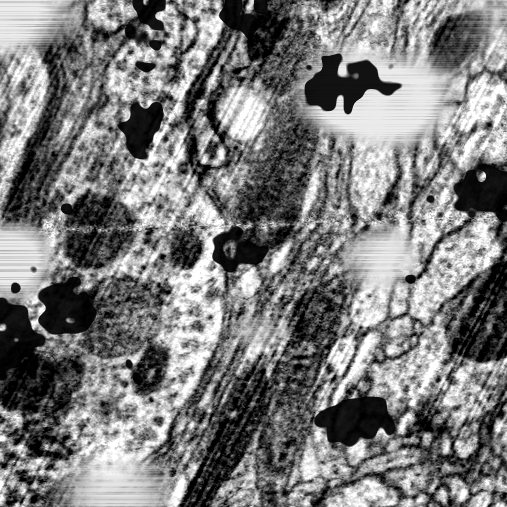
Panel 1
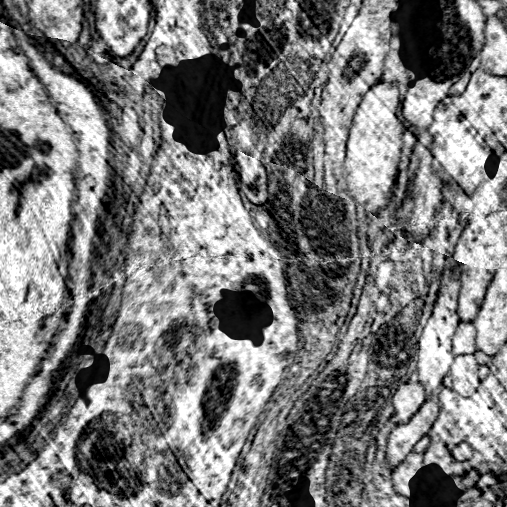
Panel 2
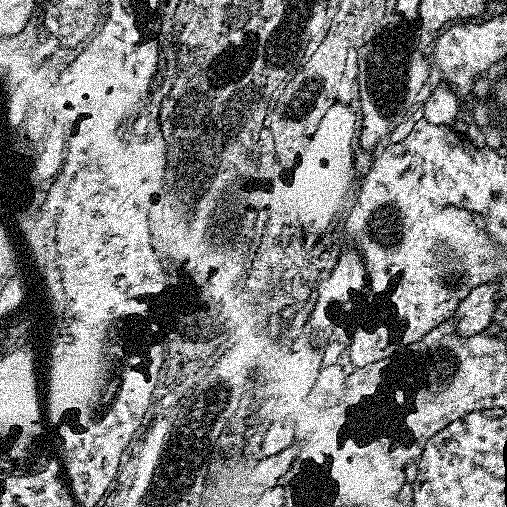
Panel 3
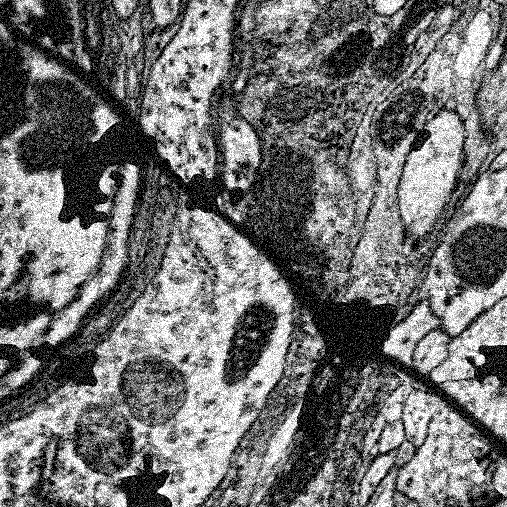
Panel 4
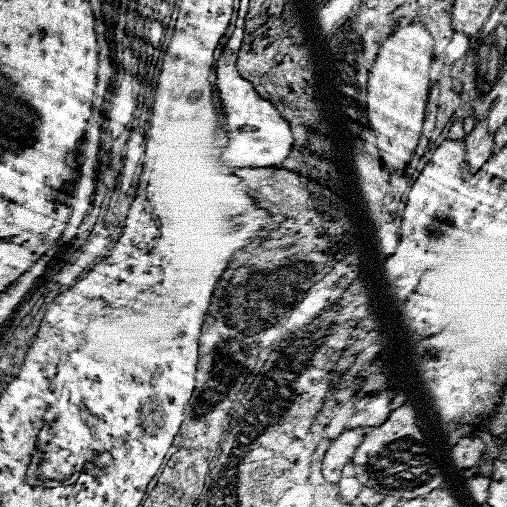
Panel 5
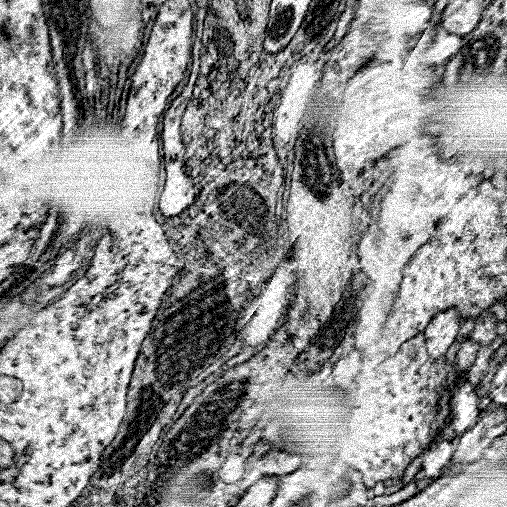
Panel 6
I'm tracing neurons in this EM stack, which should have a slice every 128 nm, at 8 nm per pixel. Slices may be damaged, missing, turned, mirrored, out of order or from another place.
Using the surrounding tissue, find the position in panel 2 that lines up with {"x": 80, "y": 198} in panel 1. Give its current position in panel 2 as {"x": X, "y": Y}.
{"x": 148, "y": 234}

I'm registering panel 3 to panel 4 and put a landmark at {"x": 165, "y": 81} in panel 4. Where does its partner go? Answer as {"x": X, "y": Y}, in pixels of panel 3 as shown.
{"x": 73, "y": 87}

